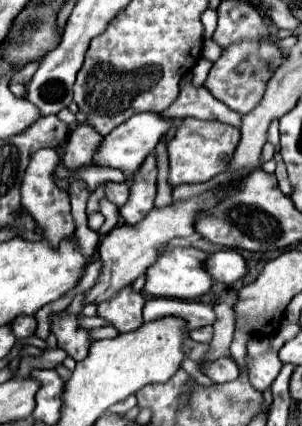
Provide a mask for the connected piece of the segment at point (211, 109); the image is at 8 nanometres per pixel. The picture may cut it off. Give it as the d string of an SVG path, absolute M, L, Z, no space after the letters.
M190 83L180 87L180 95L168 111L162 115L172 115L174 119L186 119L186 117L196 117L196 119L216 119L222 123L230 123L234 127L240 127L242 123L242 113L232 111L218 99L214 99L204 87L196 87Z

